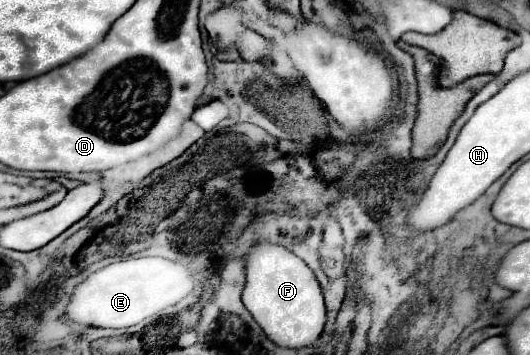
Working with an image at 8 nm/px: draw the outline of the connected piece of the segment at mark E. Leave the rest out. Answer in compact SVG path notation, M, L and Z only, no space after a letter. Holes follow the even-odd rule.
M163 257L117 261L113 265L107 265L91 273L85 281L81 281L75 287L71 301L65 307L65 317L71 319L73 323L87 325L87 327L119 329L119 327L137 325L145 317L159 315L171 305L185 305L175 301L179 301L179 293L187 295L191 285L195 285L195 279L185 277L187 271L189 269L183 263L169 261ZM133 275L145 275L145 277L133 277Z

